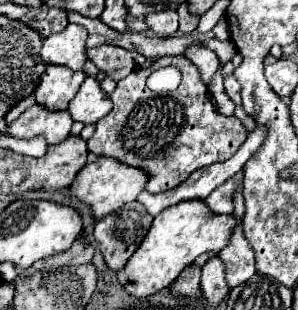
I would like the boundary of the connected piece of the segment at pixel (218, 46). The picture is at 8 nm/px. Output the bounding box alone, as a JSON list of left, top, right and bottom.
[207,38,237,64]

